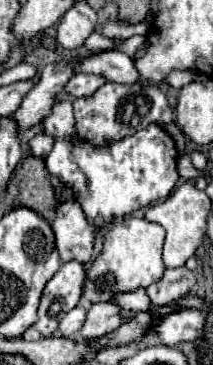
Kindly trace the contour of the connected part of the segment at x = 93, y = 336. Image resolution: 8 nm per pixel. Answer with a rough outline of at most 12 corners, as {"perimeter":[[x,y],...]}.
{"perimeter":[[117,304],[87,310],[79,336],[97,340],[121,326]]}

